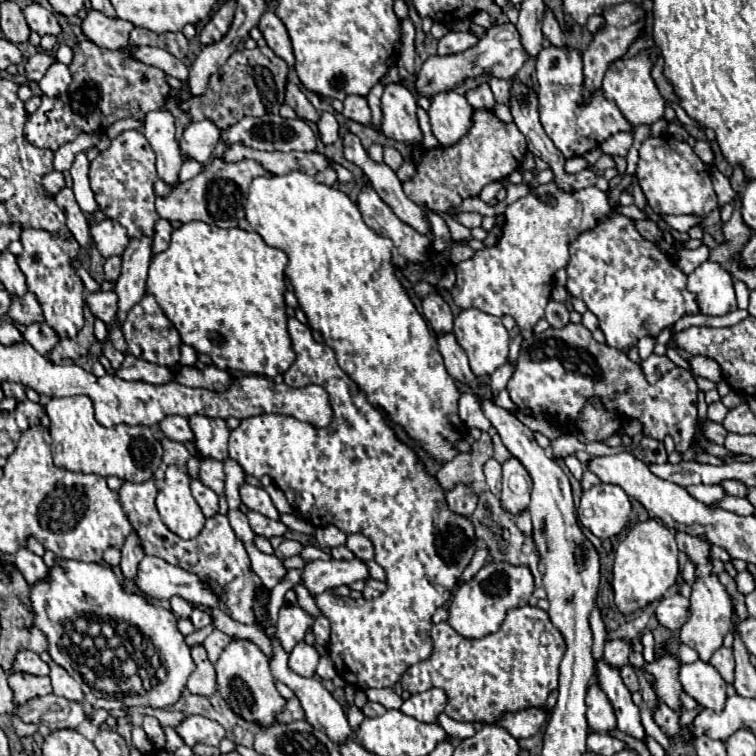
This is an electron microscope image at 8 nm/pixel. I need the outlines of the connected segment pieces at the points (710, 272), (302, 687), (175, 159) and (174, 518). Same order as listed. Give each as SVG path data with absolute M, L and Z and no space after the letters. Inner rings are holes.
M713 261L699 265L687 281L687 289L697 295L699 311L705 315L727 315L737 309L733 277Z
M267 627L265 629L265 635L271 639L271 647L273 647L273 651L275 651L275 657L273 657L273 661L271 661L271 673L273 673L273 677L275 679L279 679L279 681L283 681L285 685L289 685L291 689L293 689L293 693L297 695L297 699L301 701L301 707L305 709L305 715L307 715L307 721L315 727L315 729L319 729L319 731L323 731L335 745L341 745L341 743L345 743L347 739L349 739L349 735L351 735L351 727L349 727L349 723L347 723L347 717L345 717L345 711L343 711L343 707L333 699L333 695L321 685L321 681L319 679L315 679L315 677L301 677L301 675L297 675L297 673L293 673L289 667L287 667L287 653L279 647L279 643L273 639L273 633L275 633L275 627Z
M165 109L147 113L143 135L151 143L157 155L157 175L167 185L179 185L179 171L183 165L183 157L179 145L175 141L175 123L173 115Z
M175 465L167 467L165 487L157 493L155 503L165 527L181 539L193 539L205 525L205 517L189 489L189 475Z

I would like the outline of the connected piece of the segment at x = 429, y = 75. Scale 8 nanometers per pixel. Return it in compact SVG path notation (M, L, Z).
M513 23L507 25L495 25L491 29L485 31L485 37L479 39L479 43L475 43L475 47L469 47L467 51L461 51L459 55L431 55L421 71L417 73L417 81L415 81L415 93L417 97L435 97L437 93L443 91L453 91L455 87L463 85L465 79L477 79L481 75L495 75L499 79L509 81L527 61L529 57L525 55L521 41L519 41L519 33L515 29Z

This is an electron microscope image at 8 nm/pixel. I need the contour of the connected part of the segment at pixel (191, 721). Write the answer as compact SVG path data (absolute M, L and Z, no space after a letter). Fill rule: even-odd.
M187 715L177 727L175 727L177 735L185 741L185 745L193 747L197 743L205 743L205 745L219 745L219 741L225 737L225 729L201 715Z

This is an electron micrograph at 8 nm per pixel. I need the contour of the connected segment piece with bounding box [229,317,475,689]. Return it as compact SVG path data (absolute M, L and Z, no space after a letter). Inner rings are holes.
M289 317L291 347L297 355L285 377L287 385L321 385L331 399L333 421L317 429L294 417L271 413L243 419L229 437L229 457L233 457L247 475L269 475L273 483L285 493L289 505L311 525L335 525L343 533L361 533L371 539L375 547L375 561L387 573L387 591L373 601L339 597L331 591L315 595L317 607L331 623L327 653L335 663L337 673L353 687L395 687L407 667L427 659L433 651L431 615L451 599L451 591L459 587L459 575L469 565L475 553L475 529L467 517L455 515L447 509L445 491L435 477L423 471L415 451L403 445L389 429L385 417L367 401L365 393L349 379L337 365L335 351L325 343L317 343L311 329Z

